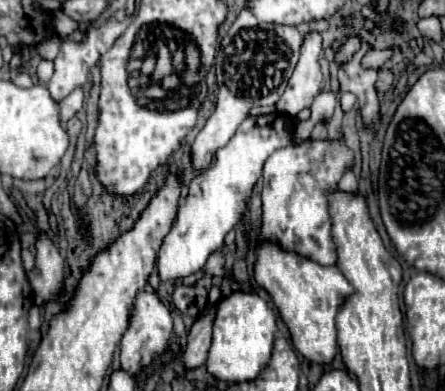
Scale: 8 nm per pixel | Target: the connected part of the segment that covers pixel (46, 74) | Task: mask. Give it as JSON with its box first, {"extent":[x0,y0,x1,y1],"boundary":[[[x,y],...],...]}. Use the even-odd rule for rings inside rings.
{"extent":[38,60,54,84],"boundary":[[[40,60],[40,64],[38,64],[38,78],[40,78],[40,82],[42,84],[46,84],[48,80],[50,80],[50,76],[54,74],[54,62],[52,60]]]}

